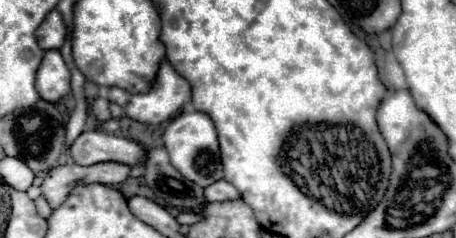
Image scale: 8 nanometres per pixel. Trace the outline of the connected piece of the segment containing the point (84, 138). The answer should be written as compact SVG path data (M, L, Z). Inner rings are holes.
M82 131L70 145L70 157L78 165L94 165L102 161L118 161L136 165L140 161L140 143L116 137L104 131Z

